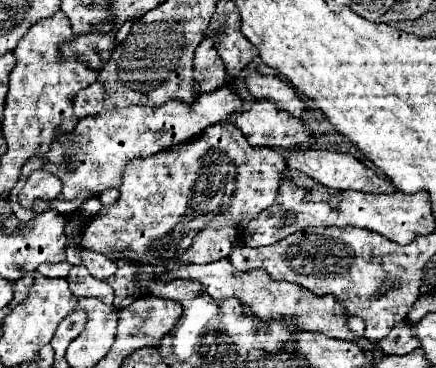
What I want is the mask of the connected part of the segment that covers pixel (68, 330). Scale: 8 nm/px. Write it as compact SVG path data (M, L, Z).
M77 309L75 313L69 313L57 327L55 337L51 339L51 347L67 347L69 341L73 341L83 329L85 329L85 317L87 313L83 309Z

